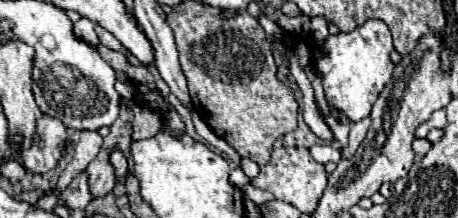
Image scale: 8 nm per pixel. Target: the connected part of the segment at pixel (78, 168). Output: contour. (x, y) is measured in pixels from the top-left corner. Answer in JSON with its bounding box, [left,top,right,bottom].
[56,132,102,192]

